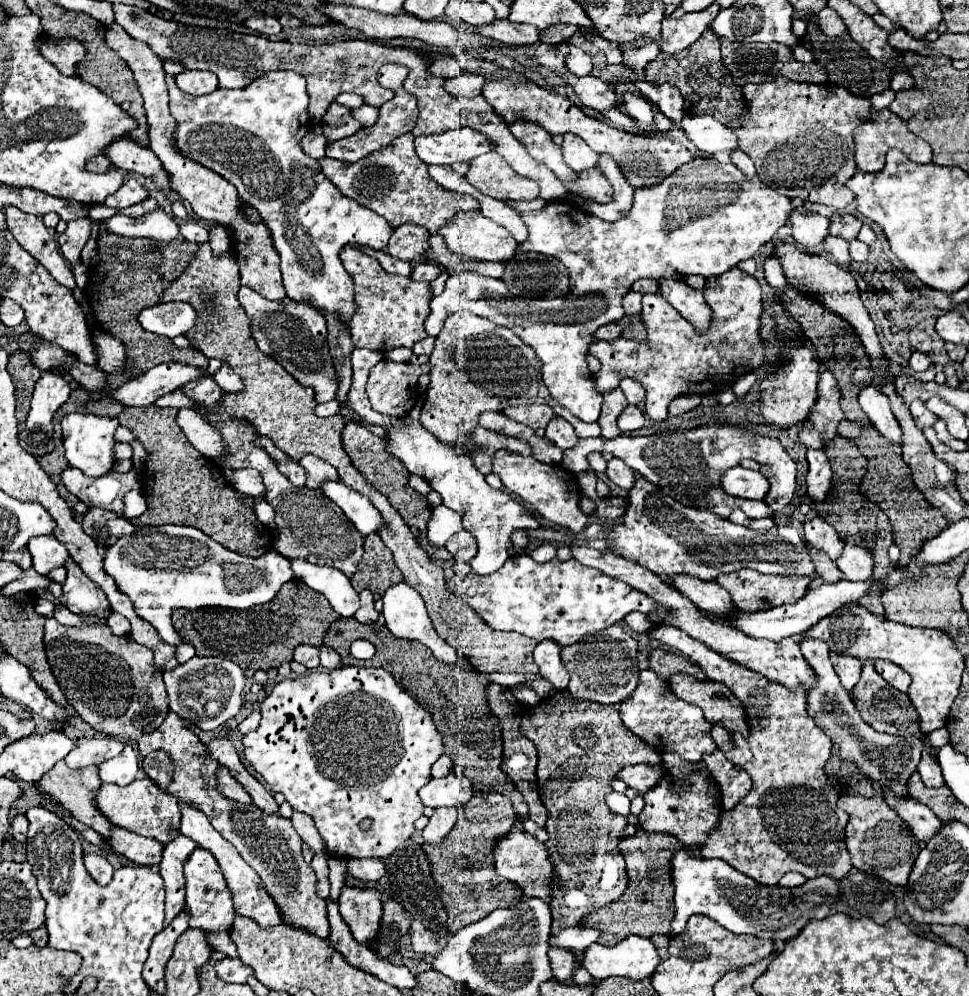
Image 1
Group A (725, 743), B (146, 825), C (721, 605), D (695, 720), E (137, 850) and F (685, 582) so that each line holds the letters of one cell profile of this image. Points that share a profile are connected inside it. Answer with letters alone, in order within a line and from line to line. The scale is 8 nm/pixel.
A
B
C F
D
E

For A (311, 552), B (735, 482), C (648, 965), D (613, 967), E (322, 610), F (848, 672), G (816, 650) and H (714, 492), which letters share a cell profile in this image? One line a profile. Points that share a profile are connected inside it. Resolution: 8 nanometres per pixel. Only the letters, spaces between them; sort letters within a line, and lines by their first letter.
A
B
C D
E
F
G
H

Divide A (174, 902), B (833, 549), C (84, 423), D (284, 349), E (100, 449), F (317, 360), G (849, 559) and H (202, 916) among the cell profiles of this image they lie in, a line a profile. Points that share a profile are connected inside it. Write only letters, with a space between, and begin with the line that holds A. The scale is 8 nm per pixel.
A
B
C E
D F
G
H

